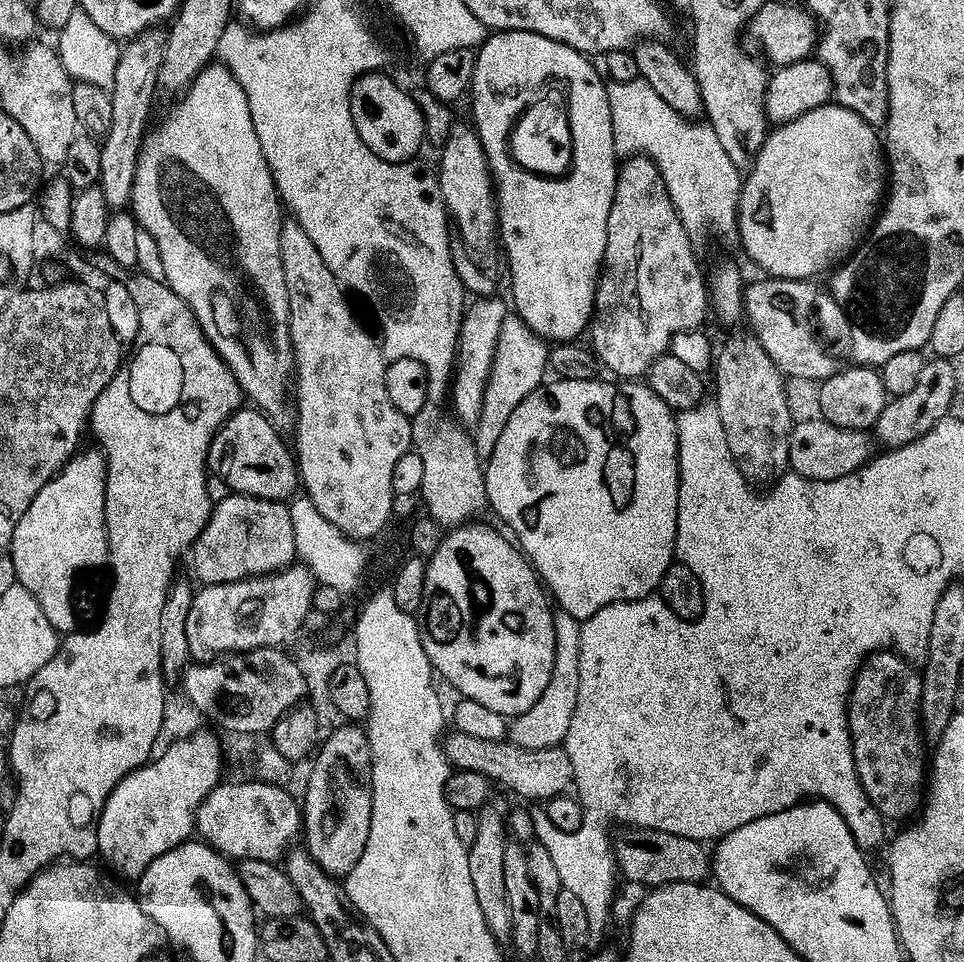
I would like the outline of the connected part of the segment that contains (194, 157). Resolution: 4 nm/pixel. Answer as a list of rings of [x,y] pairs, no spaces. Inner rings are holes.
[[[219,62],[209,63],[207,68],[201,69],[196,79],[192,81],[188,91],[179,97],[180,105],[172,108],[164,116],[160,125],[153,127],[145,135],[144,144],[140,148],[140,157],[136,163],[134,186],[132,187],[132,202],[130,211],[136,218],[141,229],[149,232],[156,243],[156,254],[160,257],[160,269],[163,272],[163,281],[169,284],[192,307],[194,318],[199,322],[212,349],[226,362],[228,369],[234,374],[241,393],[248,396],[253,405],[274,427],[281,433],[288,434],[296,426],[296,406],[290,399],[290,389],[293,387],[296,359],[292,353],[292,339],[288,329],[288,295],[286,294],[286,274],[282,274],[282,258],[280,257],[280,226],[282,223],[282,201],[276,190],[276,183],[272,181],[272,172],[268,169],[266,158],[262,154],[262,146],[258,142],[258,134],[254,130],[254,122],[250,118],[250,106],[242,86],[232,77],[229,68]]]

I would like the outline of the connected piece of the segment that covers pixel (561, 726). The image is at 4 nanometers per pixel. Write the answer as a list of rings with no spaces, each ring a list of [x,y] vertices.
[[[557,607],[553,611],[554,618],[554,662],[550,682],[546,682],[546,690],[520,716],[510,724],[511,743],[519,748],[554,748],[564,743],[564,735],[570,730],[570,718],[574,718],[576,699],[578,698],[578,682],[580,681],[580,655],[582,654],[581,621],[576,620],[566,610]]]

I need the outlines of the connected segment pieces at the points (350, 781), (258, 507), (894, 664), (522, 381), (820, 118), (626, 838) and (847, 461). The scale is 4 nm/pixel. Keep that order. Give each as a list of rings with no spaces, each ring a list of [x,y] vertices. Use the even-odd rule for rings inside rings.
[[[344,722],[341,728],[336,728],[332,733],[323,737],[314,759],[311,761],[312,773],[308,776],[308,789],[302,795],[302,840],[307,850],[332,876],[343,878],[348,871],[362,858],[366,850],[366,838],[370,834],[372,821],[372,789],[367,783],[360,781],[356,772],[367,773],[372,766],[372,748],[368,744],[367,731],[359,723]]]
[[[228,494],[224,501],[217,503],[214,514],[206,522],[202,534],[190,549],[192,568],[201,585],[221,584],[235,580],[247,580],[249,576],[266,576],[281,571],[297,559],[294,546],[294,530],[290,526],[290,514],[283,503],[274,500],[260,500],[256,496]]]
[[[891,650],[874,652],[861,664],[852,682],[852,693],[848,695],[848,729],[852,735],[855,770],[868,800],[886,820],[914,816],[922,804],[926,780],[926,741],[920,726],[921,702],[921,669],[913,661],[905,660]]]
[[[509,312],[504,316],[499,326],[498,344],[495,347],[494,362],[491,364],[489,376],[486,380],[482,402],[478,407],[478,424],[472,432],[475,442],[475,453],[482,462],[487,462],[503,427],[510,420],[518,403],[533,392],[535,385],[532,381],[532,372],[539,368],[540,358],[547,357],[548,348],[545,341],[536,336],[519,315]]]
[[[829,102],[827,104],[820,105],[816,109],[812,109],[808,113],[802,114],[800,117],[794,118],[792,121],[786,121],[785,124],[773,127],[771,131],[769,131],[768,135],[764,137],[764,145],[762,146],[762,150],[758,154],[758,158],[754,162],[754,166],[748,169],[740,185],[740,201],[738,202],[738,210],[736,211],[736,232],[738,233],[738,237],[740,236],[740,244],[742,247],[744,247],[745,254],[748,255],[749,258],[752,259],[762,271],[764,271],[761,273],[767,274],[769,277],[779,278],[781,280],[806,280],[815,277],[815,272],[826,271],[825,273],[827,273],[829,270],[835,269],[837,265],[839,265],[841,261],[843,261],[845,257],[849,255],[850,250],[855,249],[857,245],[863,241],[866,233],[869,231],[869,229],[871,229],[874,223],[874,217],[877,215],[878,205],[881,203],[882,193],[885,191],[885,188],[886,160],[882,155],[882,144],[878,139],[877,129],[873,127],[873,125],[866,123],[858,114],[854,114],[854,110],[843,108],[841,104]]]
[[[629,827],[614,840],[614,855],[621,877],[636,884],[659,886],[661,884],[698,884],[710,876],[710,852],[701,841],[670,834],[666,830]]]
[[[823,418],[815,419],[804,420],[801,424],[800,421],[793,423],[788,451],[788,467],[791,471],[811,480],[833,480],[846,478],[846,474],[854,474],[854,470],[864,467],[873,459],[873,437],[867,431],[850,430],[834,426],[834,422]]]

